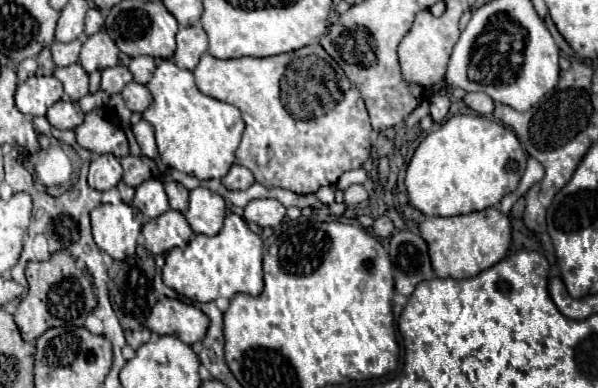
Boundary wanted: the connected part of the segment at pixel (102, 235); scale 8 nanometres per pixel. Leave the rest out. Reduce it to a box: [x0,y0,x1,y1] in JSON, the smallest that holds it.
[92,205,144,261]

